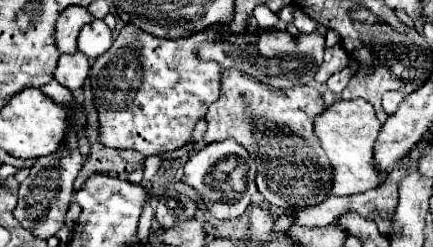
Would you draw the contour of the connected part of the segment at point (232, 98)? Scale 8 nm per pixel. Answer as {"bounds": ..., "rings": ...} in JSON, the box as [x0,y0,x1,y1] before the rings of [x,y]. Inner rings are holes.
{"bounds":[205,70,331,208],"rings":[[[223,70],[221,96],[207,110],[205,142],[235,138],[259,164],[257,188],[265,200],[279,208],[305,208],[321,204],[331,190],[331,166],[313,132],[313,118],[325,110],[315,88],[295,86],[287,90],[265,86],[241,70]]]}

